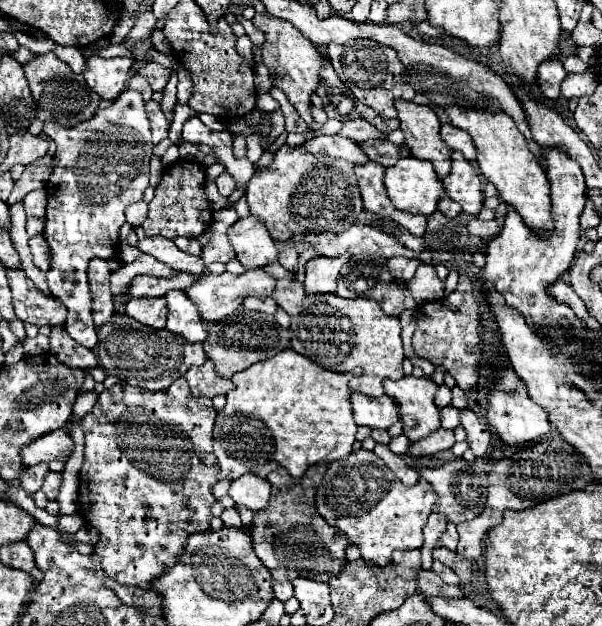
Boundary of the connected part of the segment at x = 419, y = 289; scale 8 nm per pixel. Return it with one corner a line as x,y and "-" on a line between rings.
421,264
407,288
417,302
435,302
445,296
445,284
437,278
431,264

